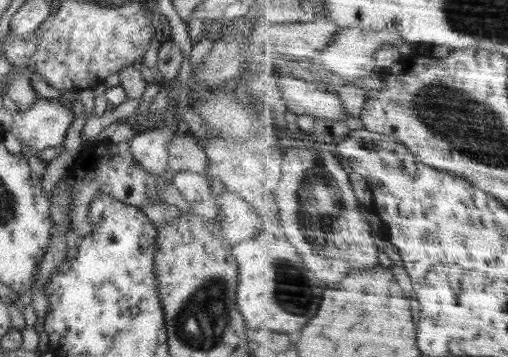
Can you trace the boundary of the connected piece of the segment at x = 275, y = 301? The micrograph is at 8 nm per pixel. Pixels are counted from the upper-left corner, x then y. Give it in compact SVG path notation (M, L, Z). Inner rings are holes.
M268 231L239 242L230 252L238 262L236 306L247 329L274 329L298 336L302 328L316 318L326 288L322 280L306 268L304 257L292 241L278 231Z

